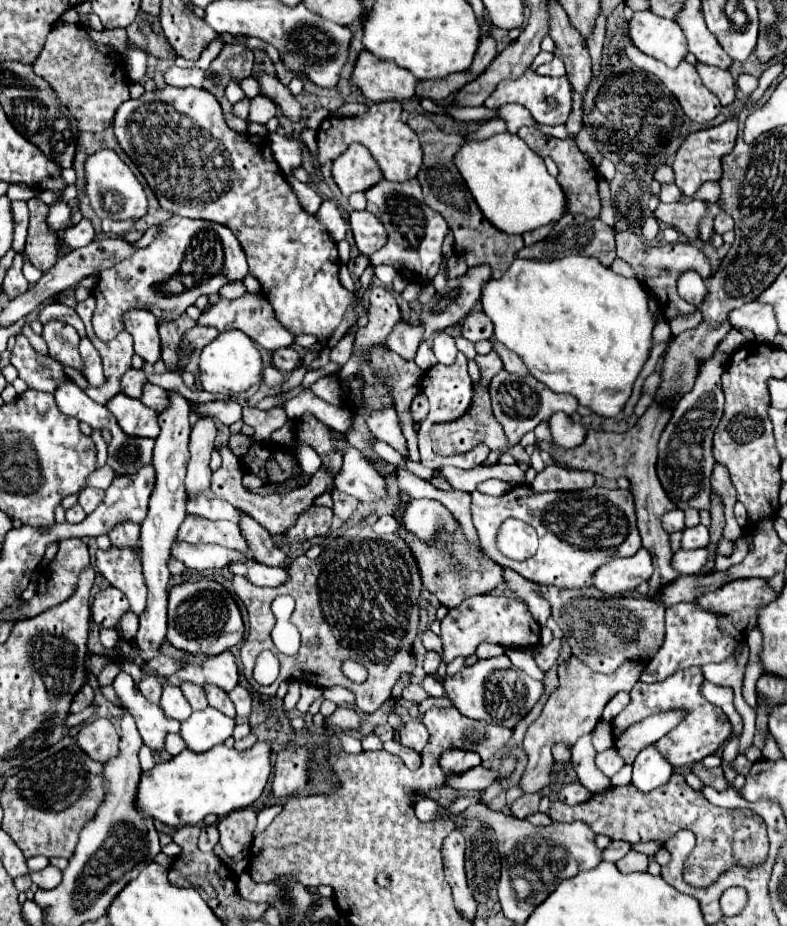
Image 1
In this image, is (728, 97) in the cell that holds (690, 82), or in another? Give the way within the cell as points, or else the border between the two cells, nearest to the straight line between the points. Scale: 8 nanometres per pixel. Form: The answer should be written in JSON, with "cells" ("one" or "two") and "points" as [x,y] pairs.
{"cells":"two","points":[[695,65],[702,83],[718,97],[723,106]]}

